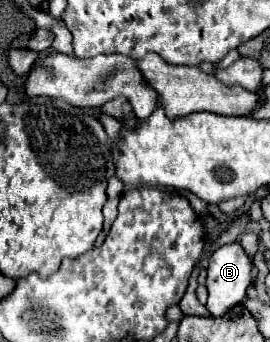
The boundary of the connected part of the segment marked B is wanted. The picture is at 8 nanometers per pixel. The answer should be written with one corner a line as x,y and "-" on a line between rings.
240,242
220,246
208,262
208,302
210,316
226,314
234,304
246,296
250,284
250,256
244,252

